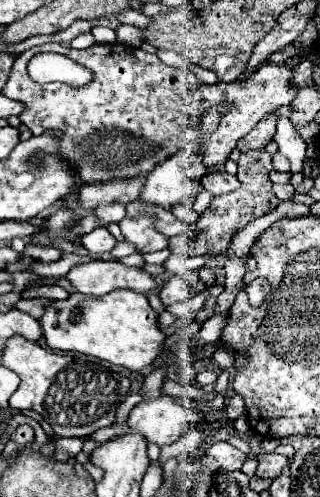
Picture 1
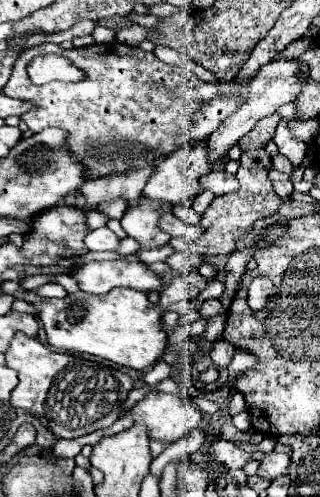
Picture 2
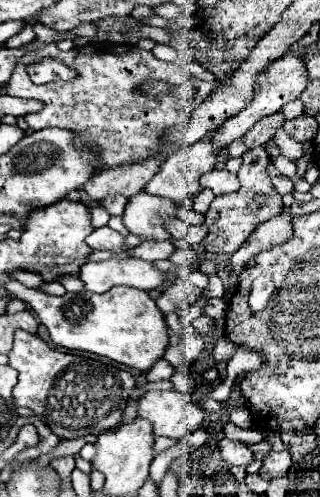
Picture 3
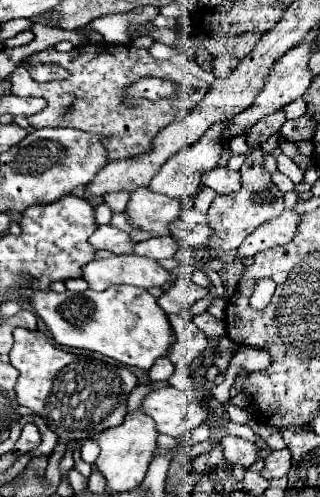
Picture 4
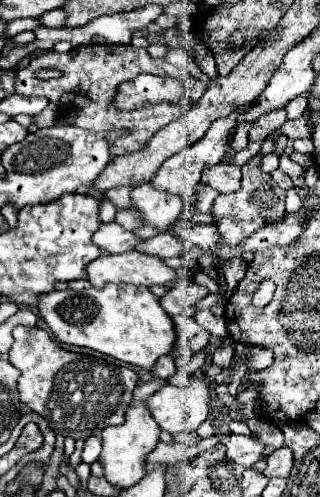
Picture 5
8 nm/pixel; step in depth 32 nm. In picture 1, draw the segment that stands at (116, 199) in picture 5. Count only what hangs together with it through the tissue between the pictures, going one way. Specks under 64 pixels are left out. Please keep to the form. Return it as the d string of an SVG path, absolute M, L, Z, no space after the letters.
M116 202L116 204L108 204L104 208L96 208L94 214L100 218L102 226L108 226L110 222L120 222L126 216L126 206Z

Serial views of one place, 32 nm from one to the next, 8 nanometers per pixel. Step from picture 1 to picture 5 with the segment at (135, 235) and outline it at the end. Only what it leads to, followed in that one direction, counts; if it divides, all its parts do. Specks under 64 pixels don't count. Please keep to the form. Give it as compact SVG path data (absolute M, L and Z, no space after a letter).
M152 182L140 184L132 190L132 208L140 210L146 224L160 230L168 230L168 226L180 218L180 212L188 202L190 198L158 192L158 188L152 188Z

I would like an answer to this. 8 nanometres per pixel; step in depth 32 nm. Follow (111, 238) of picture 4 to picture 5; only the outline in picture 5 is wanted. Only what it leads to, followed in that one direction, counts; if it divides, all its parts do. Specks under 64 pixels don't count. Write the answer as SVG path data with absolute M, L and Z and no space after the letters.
M108 222L108 224L102 224L100 230L92 236L92 242L110 254L118 254L118 252L136 248L144 240L120 224Z

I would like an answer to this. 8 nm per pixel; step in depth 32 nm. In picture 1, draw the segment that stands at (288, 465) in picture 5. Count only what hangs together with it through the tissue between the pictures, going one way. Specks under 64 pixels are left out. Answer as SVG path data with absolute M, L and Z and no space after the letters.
M270 452L270 454L260 454L258 456L258 470L256 470L256 476L258 478L270 478L274 480L276 476L282 474L282 470L290 464L290 460L282 454L276 454L276 452Z

